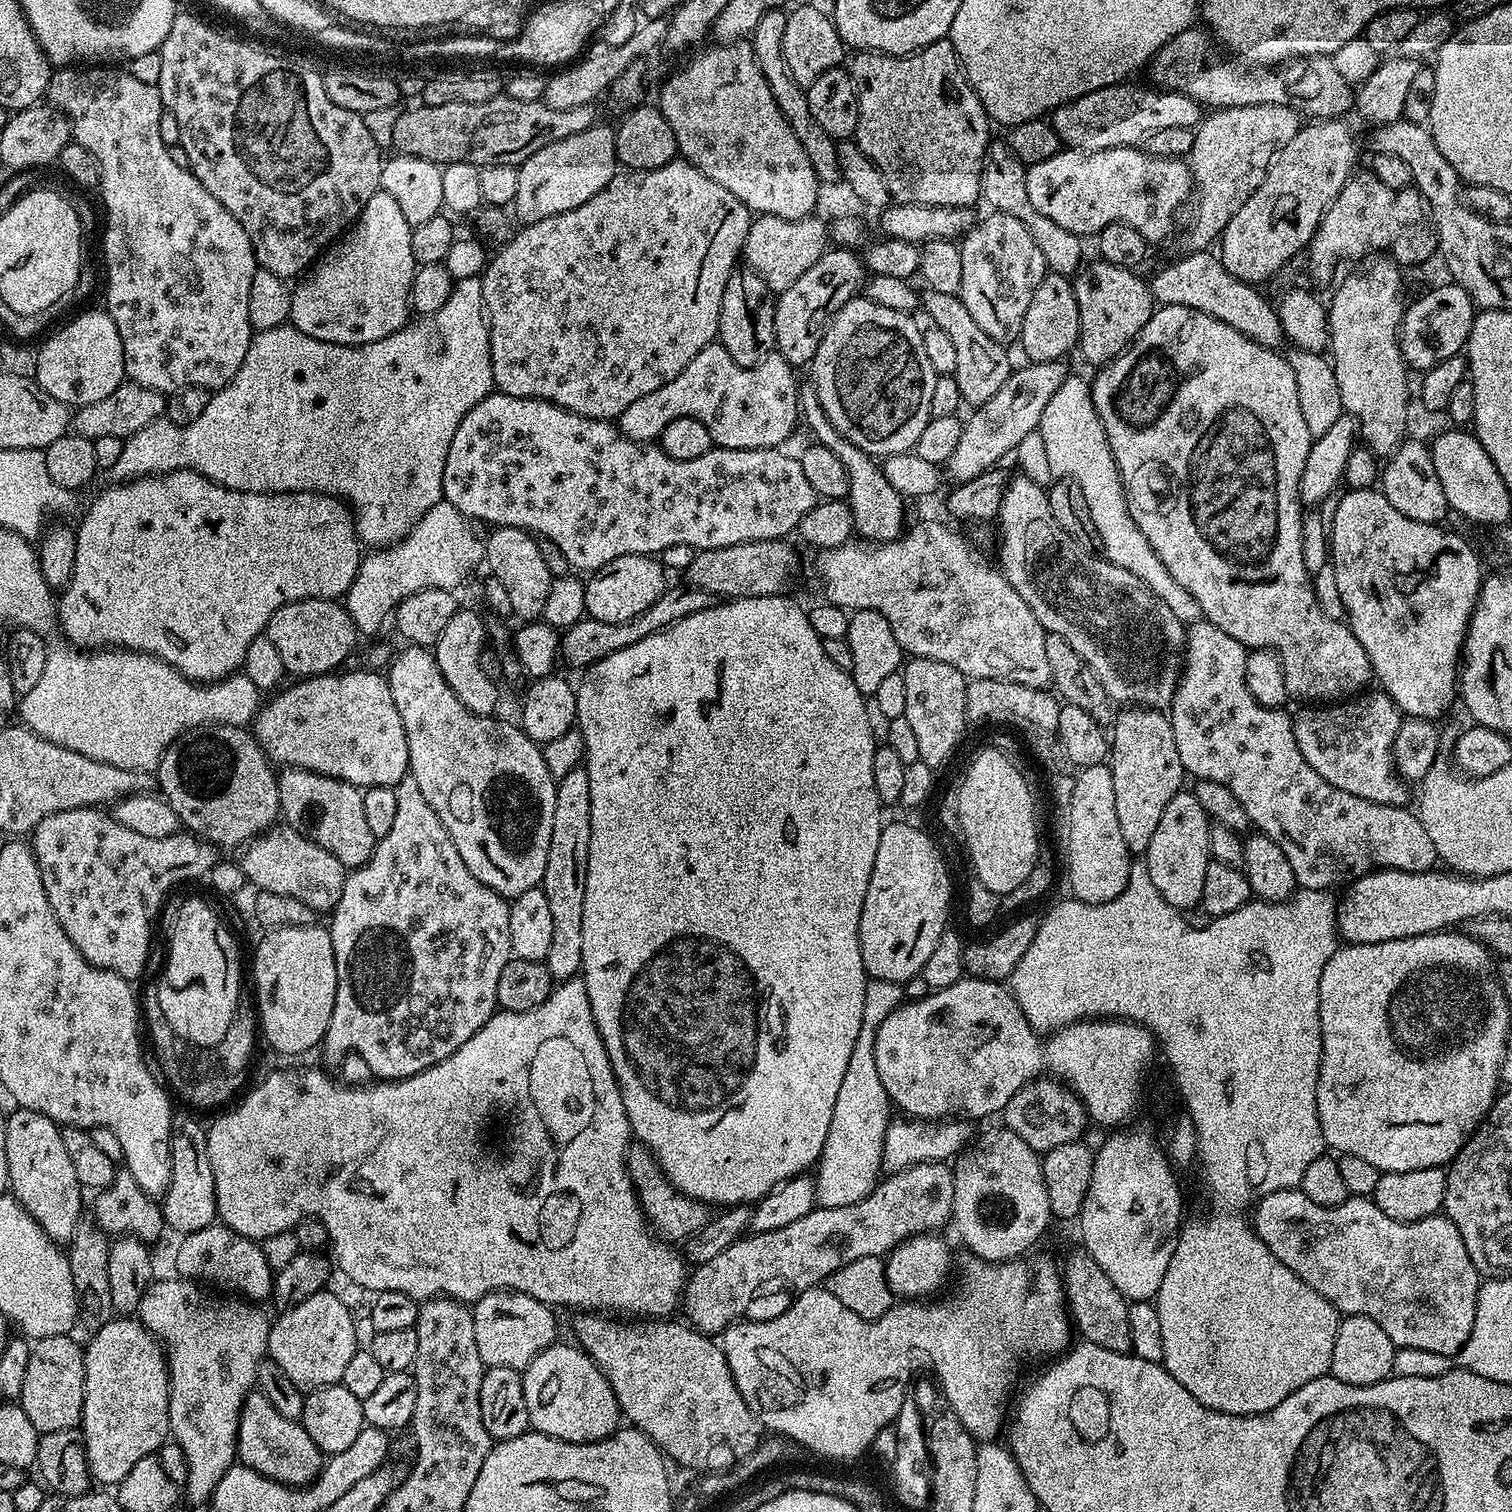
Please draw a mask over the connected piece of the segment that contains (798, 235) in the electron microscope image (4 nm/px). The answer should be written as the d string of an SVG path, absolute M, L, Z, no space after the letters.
M813 214L801 220L787 220L773 216L757 215L753 219L746 234L746 242L742 260L749 268L753 268L766 282L768 291L773 294L785 292L822 254L830 244L830 228L827 223L819 220L819 215Z

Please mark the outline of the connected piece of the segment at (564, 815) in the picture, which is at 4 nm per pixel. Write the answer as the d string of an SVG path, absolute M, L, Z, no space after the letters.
M584 767L570 770L556 786L554 830L550 834L550 858L546 858L543 889L550 902L554 935L547 966L553 981L573 979L581 971L582 910L586 906L586 870L590 858L590 778Z

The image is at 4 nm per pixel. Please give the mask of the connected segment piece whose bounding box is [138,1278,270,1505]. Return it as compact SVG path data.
M173 1278L174 1280L160 1280L149 1284L146 1294L140 1303L138 1319L141 1324L145 1324L155 1335L157 1340L166 1342L166 1355L168 1357L168 1430L171 1439L186 1454L186 1466L188 1467L188 1477L182 1485L182 1492L188 1495L188 1500L192 1504L207 1505L212 1499L214 1490L218 1482L222 1482L222 1474L226 1474L237 1463L236 1454L236 1431L240 1421L240 1411L244 1405L244 1399L249 1392L253 1391L256 1382L256 1368L260 1361L265 1359L268 1351L268 1330L270 1327L270 1316L263 1312L263 1307L249 1302L243 1298L232 1298L236 1300L227 1300L224 1296L211 1296L208 1292L203 1292L199 1283L189 1279Z

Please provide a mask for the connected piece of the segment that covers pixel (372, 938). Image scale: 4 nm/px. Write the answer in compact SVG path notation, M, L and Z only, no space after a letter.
M410 774L403 776L400 783L395 785L395 789L398 798L398 814L394 817L394 826L390 828L390 834L377 839L372 858L363 868L351 869L345 875L342 898L338 900L336 907L330 913L330 919L332 919L330 931L336 959L336 997L330 1026L322 1041L326 1059L339 1062L343 1060L347 1052L357 1052L366 1058L373 1077L384 1082L404 1080L407 1076L418 1074L450 1058L454 1050L470 1042L470 1038L478 1034L478 1030L482 1030L484 1023L497 1011L498 977L508 961L513 959L509 901L499 896L494 890L490 890L490 886L478 882L478 878L474 878L474 874L466 870L466 862L462 862L462 854L458 854L458 846L454 846L446 826L442 826L438 814L434 814L434 806L426 802L422 789L418 787L418 782L414 782Z

